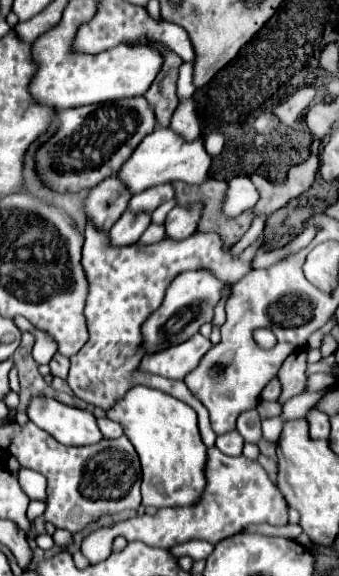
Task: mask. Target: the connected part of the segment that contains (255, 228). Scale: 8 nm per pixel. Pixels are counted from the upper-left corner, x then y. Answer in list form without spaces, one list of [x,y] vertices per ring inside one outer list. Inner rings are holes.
[[[260,215],[253,220],[247,233],[232,247],[231,252],[233,256],[239,256],[247,247],[256,241],[256,239],[263,233],[265,221],[265,215]]]

